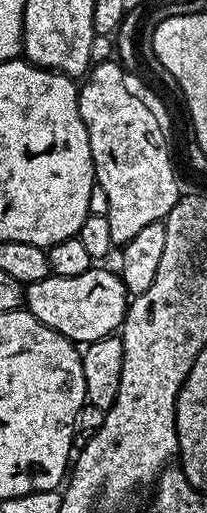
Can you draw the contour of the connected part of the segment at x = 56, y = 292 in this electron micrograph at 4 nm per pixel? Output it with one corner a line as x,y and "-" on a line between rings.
91,268
83,272
83,276
50,276
31,282
25,286
25,306
30,314
34,314
47,328
59,332
64,338
69,338
75,344
88,344
95,340
103,340
116,335
125,320
125,312
129,308
130,295
121,283
120,273
109,270

